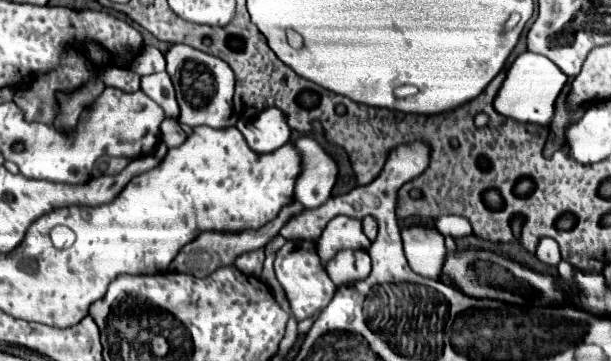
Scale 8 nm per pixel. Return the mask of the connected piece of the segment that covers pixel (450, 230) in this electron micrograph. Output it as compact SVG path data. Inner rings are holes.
M444 215L436 219L435 227L442 232L444 236L454 236L454 238L460 238L460 236L468 236L472 232L472 226L466 218L458 215Z

